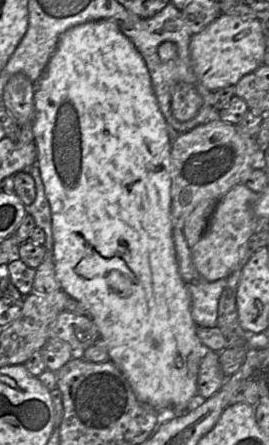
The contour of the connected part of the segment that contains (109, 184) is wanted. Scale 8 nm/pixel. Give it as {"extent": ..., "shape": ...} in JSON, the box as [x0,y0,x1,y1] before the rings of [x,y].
{"extent":[33,20,208,425],"shape":[[[98,20],[76,25],[59,38],[47,68],[34,83],[35,116],[33,122],[34,140],[37,148],[36,166],[44,185],[50,205],[54,239],[53,263],[60,290],[80,302],[97,326],[100,339],[108,348],[112,361],[124,374],[137,398],[159,411],[158,425],[193,408],[198,402],[197,377],[199,365],[208,350],[197,337],[194,320],[191,317],[190,295],[182,280],[175,256],[171,194],[170,194],[170,150],[172,142],[168,124],[162,115],[155,97],[146,64],[133,43],[121,32],[112,20]]]}

